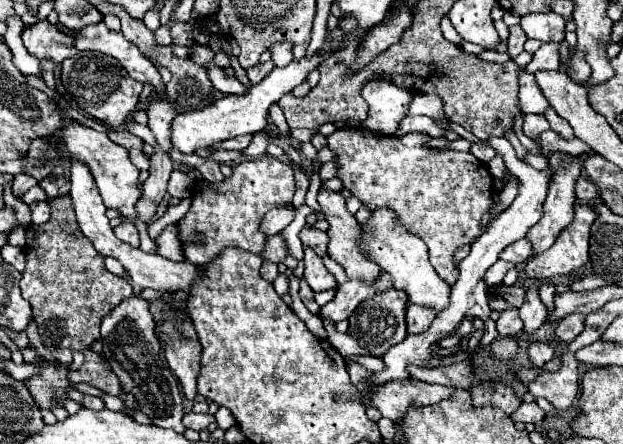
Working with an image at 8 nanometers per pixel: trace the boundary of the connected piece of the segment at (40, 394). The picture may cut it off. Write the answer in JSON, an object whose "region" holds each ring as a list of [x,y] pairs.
{"region":[[[45,361],[45,365],[41,367],[41,375],[23,381],[23,383],[27,383],[33,399],[37,401],[37,405],[41,409],[57,407],[57,405],[61,405],[63,399],[67,399],[65,389],[73,387],[67,381],[67,371],[69,371],[69,365],[61,363],[59,367],[55,367]]]}

